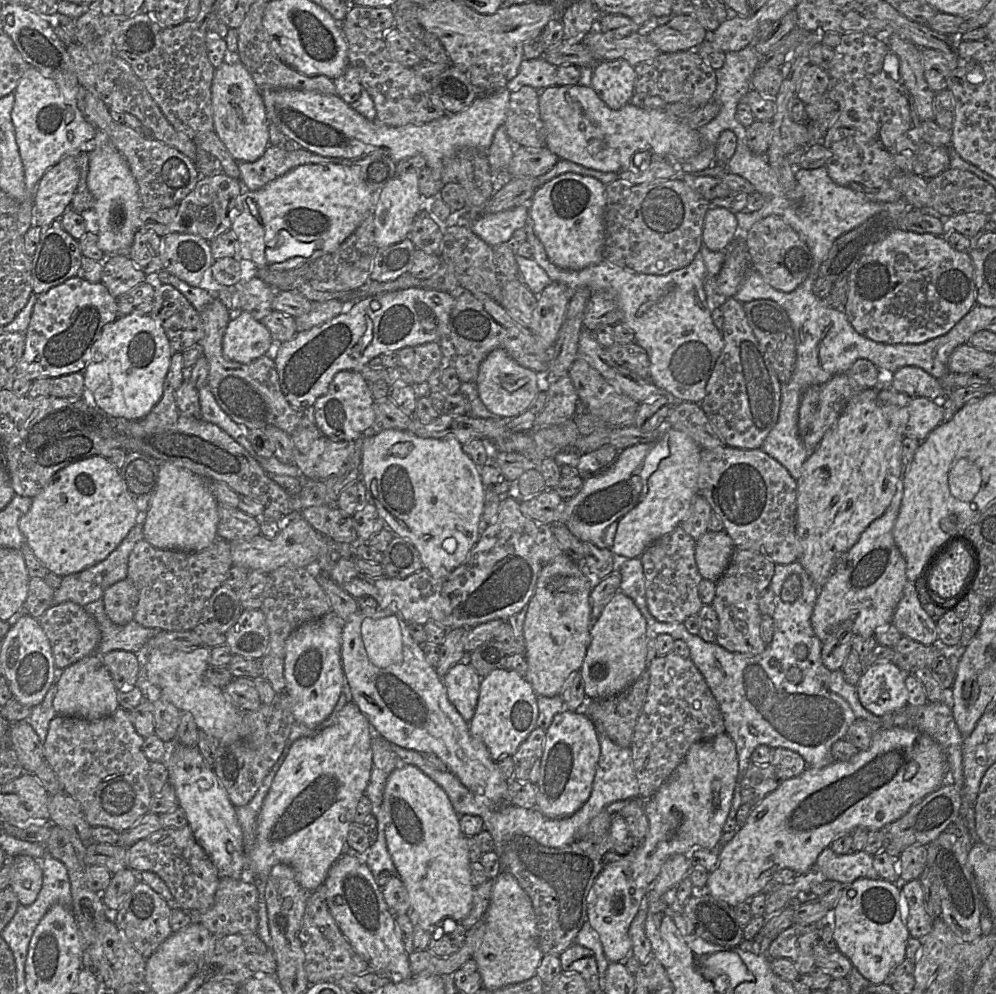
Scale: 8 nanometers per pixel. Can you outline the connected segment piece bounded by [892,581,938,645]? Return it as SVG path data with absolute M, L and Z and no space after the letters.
M910 581L904 585L892 623L902 636L924 645L931 645L938 638L937 624L923 609L916 587Z

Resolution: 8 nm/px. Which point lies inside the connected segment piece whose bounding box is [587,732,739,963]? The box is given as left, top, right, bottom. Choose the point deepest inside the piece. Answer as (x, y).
(689, 810)

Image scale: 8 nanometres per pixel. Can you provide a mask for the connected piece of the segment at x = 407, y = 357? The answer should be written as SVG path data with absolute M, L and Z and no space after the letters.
M438 341L405 347L399 350L397 355L399 365L409 371L416 386L427 384L431 373L444 363L444 356Z

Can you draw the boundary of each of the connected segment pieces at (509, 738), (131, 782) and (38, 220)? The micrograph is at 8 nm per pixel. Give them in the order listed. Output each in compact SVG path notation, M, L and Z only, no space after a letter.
M494 669L482 678L469 730L474 737L485 744L492 760L499 761L512 756L537 727L537 697L532 685L514 670Z
M119 707L112 715L96 721L56 715L49 724L43 754L63 792L80 803L89 825L121 833L150 810L150 761L143 753L143 743L144 738L136 732L129 712Z
M77 155L64 156L41 178L33 205L33 226L47 228L53 221L60 220L66 210L71 209L71 202L79 183Z

